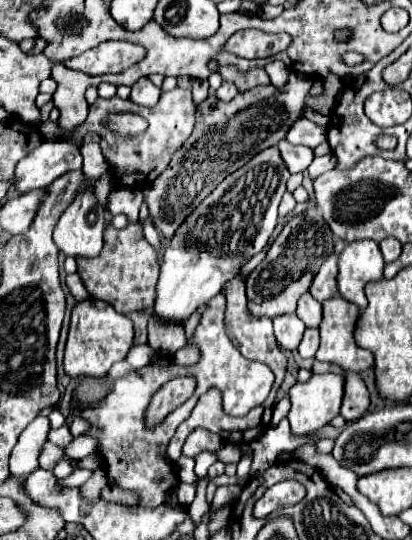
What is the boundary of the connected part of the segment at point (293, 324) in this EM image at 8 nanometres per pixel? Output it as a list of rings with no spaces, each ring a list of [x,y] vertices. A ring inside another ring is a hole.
[[[285,314],[273,318],[273,326],[279,346],[285,350],[297,350],[305,332],[305,324],[295,314]]]

